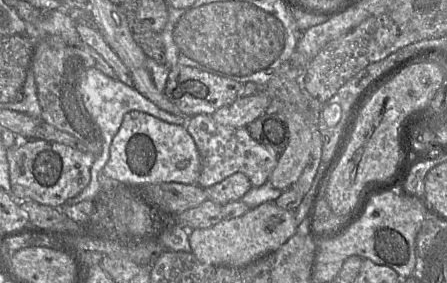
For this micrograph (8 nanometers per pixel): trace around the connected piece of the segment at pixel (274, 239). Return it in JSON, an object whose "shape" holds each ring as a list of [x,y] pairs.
{"shape":[[[267,201],[244,215],[223,219],[209,228],[189,230],[192,253],[204,264],[243,267],[277,250],[296,233],[295,211],[287,211]]]}

